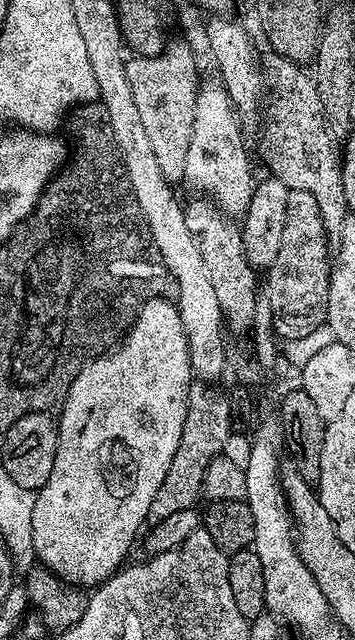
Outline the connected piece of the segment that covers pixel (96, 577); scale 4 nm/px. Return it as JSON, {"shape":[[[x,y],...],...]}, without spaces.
{"shape":[[[156,295],[150,301],[143,303],[134,318],[133,325],[126,330],[120,344],[95,357],[72,379],[72,387],[66,393],[66,399],[60,406],[57,414],[58,446],[56,447],[56,463],[52,463],[52,475],[48,475],[48,483],[34,493],[34,506],[32,507],[32,543],[34,555],[39,562],[42,561],[49,572],[56,574],[73,585],[83,587],[97,587],[103,581],[113,577],[119,569],[123,568],[126,556],[134,545],[134,540],[143,532],[147,524],[148,507],[152,507],[152,499],[156,499],[156,491],[160,491],[160,483],[164,483],[164,475],[168,475],[168,463],[172,463],[172,455],[176,455],[176,447],[180,447],[180,435],[184,431],[184,419],[188,407],[188,395],[192,384],[192,370],[190,368],[190,352],[188,339],[184,335],[184,323],[180,323],[178,306],[173,300],[165,301],[162,295]]]}

